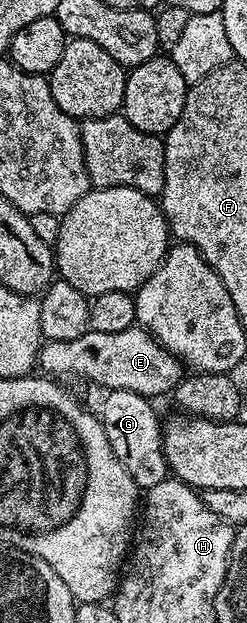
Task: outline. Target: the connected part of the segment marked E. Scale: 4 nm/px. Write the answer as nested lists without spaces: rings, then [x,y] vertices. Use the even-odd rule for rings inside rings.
[[[136,325],[122,333],[98,333],[89,329],[74,341],[45,342],[39,349],[38,367],[48,377],[77,375],[108,391],[130,389],[149,397],[175,392],[186,374],[185,364],[177,356]]]

